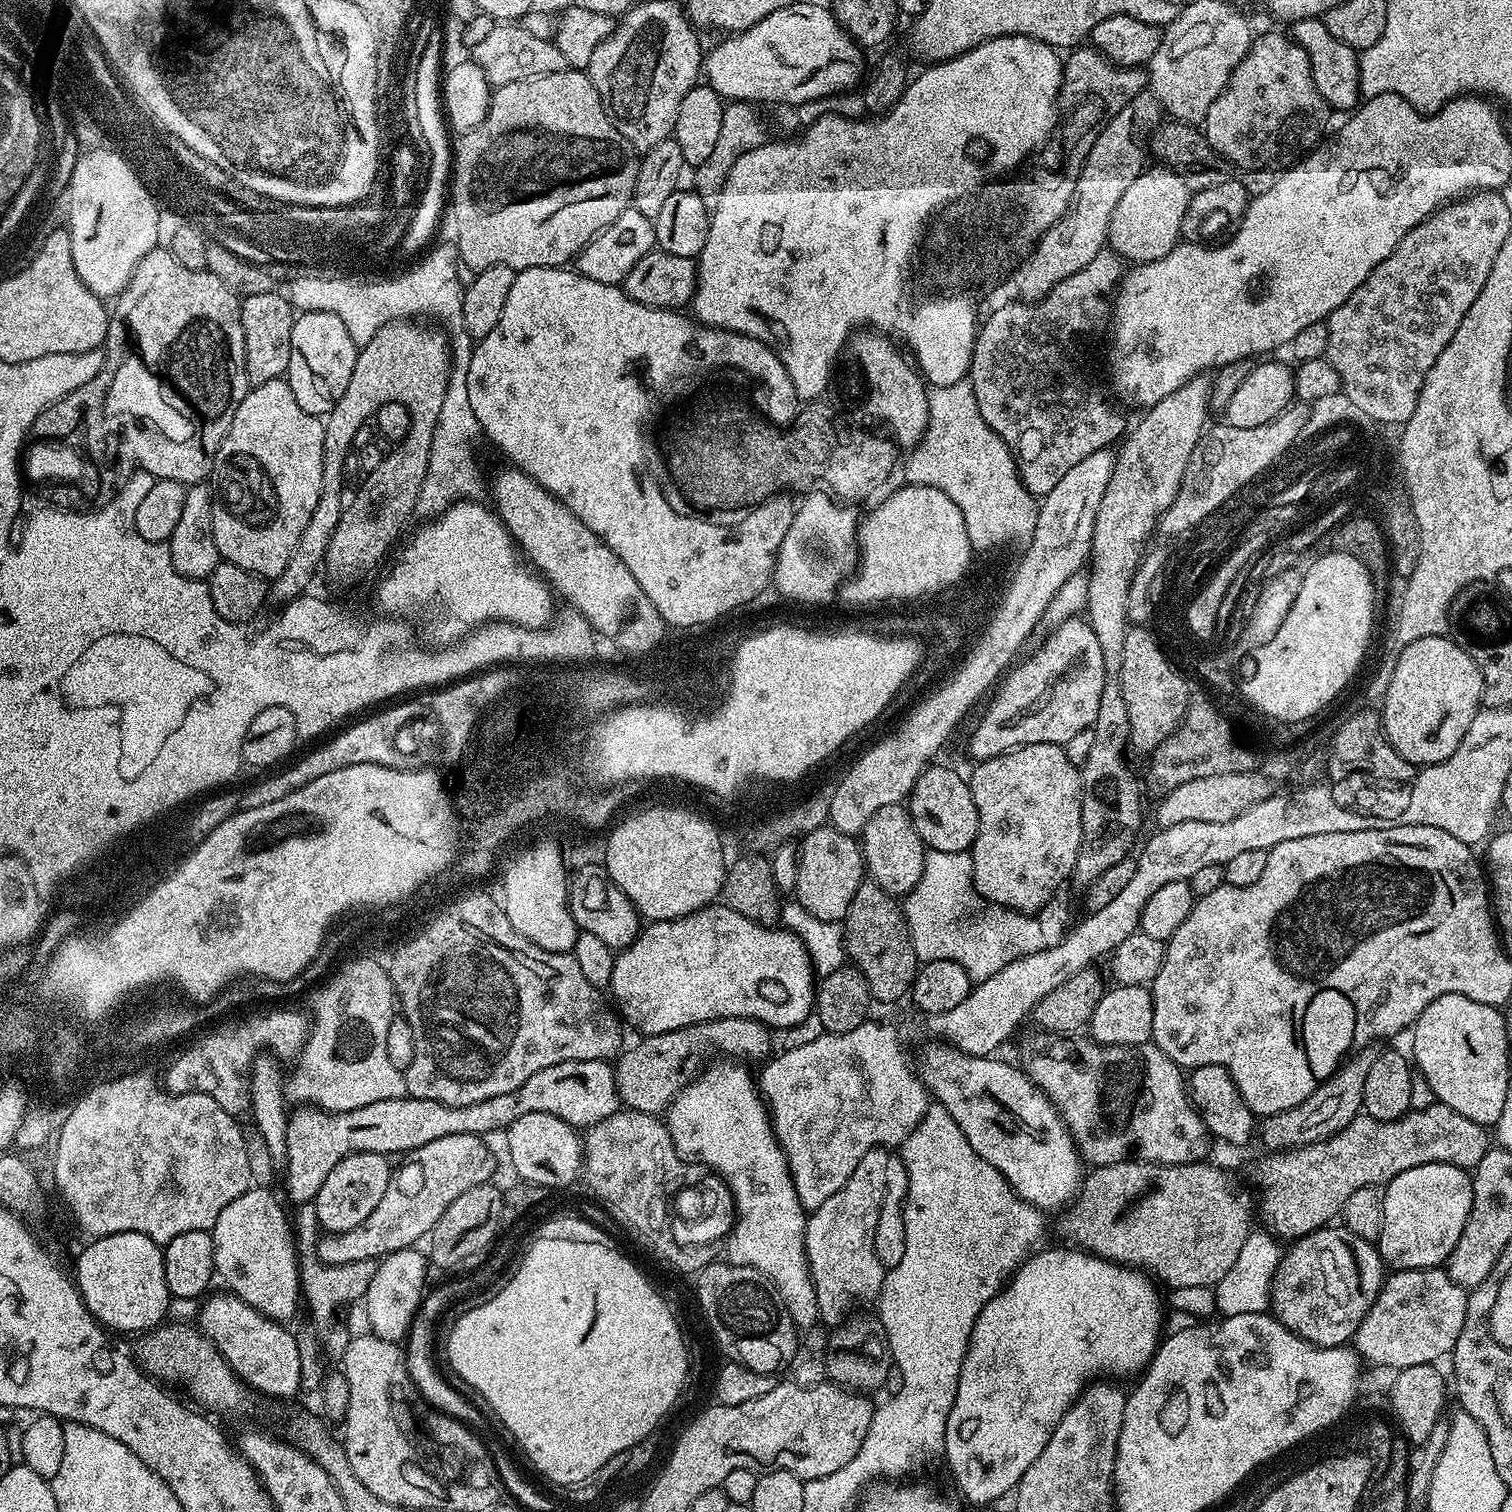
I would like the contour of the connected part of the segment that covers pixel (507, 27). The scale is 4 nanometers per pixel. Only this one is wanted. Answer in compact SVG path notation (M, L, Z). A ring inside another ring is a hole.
M517 22L497 23L496 28L490 30L490 35L470 50L470 60L479 66L482 74L486 74L493 89L506 86L510 82L522 82L526 78L562 72L569 67L566 54L558 50L555 42L522 30L522 26Z

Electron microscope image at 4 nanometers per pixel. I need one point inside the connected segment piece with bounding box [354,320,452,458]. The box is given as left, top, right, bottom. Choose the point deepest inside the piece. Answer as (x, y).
(404, 362)

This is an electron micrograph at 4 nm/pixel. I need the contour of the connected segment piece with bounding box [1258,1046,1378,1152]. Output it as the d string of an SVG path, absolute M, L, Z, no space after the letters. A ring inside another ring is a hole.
M1372 1046L1361 1047L1357 1052L1360 1052L1357 1056L1349 1055L1329 1080L1321 1080L1306 1102L1277 1116L1265 1116L1259 1121L1258 1140L1265 1144L1268 1152L1287 1152L1289 1148L1301 1148L1325 1140L1345 1128L1354 1117L1361 1115L1366 1074L1370 1074L1370 1066L1374 1066L1378 1052Z

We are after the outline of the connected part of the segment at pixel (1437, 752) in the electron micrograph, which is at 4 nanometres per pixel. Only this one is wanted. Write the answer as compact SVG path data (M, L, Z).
M1421 634L1418 642L1410 642L1410 646L1402 650L1401 657L1394 667L1382 707L1384 736L1394 746L1394 750L1398 750L1398 754L1402 754L1402 758L1406 758L1412 764L1423 766L1442 762L1450 758L1450 754L1458 750L1462 738L1466 738L1470 722L1474 722L1477 712L1481 711L1483 695L1482 674L1470 658L1470 654L1466 654L1466 650L1462 650L1455 639L1447 635Z

